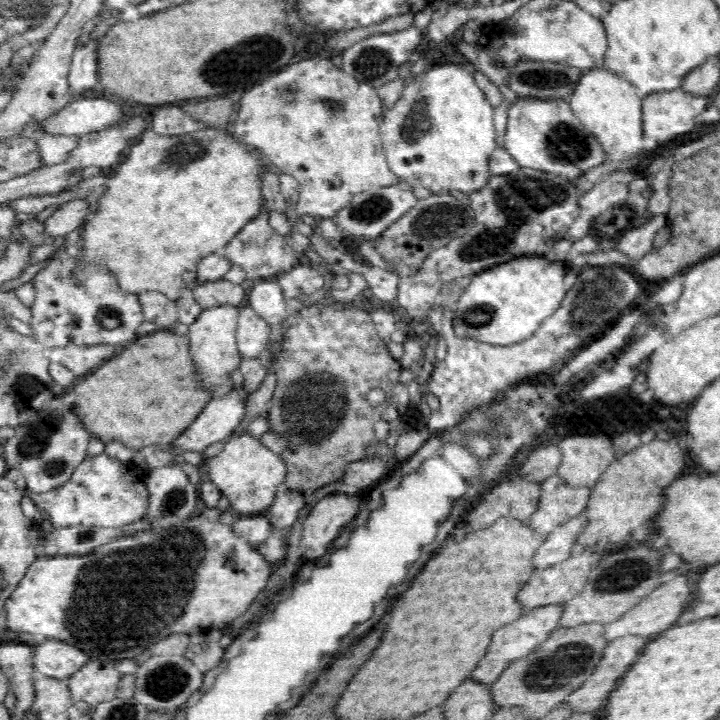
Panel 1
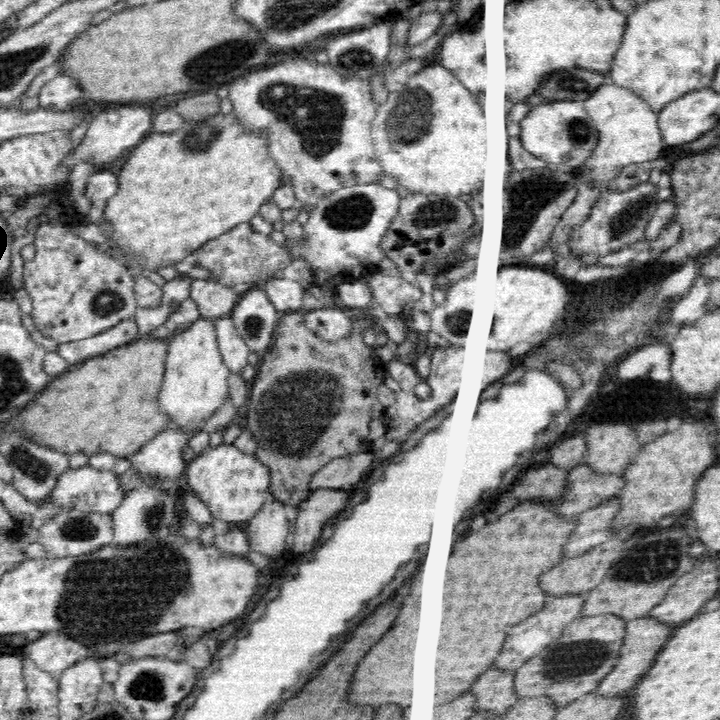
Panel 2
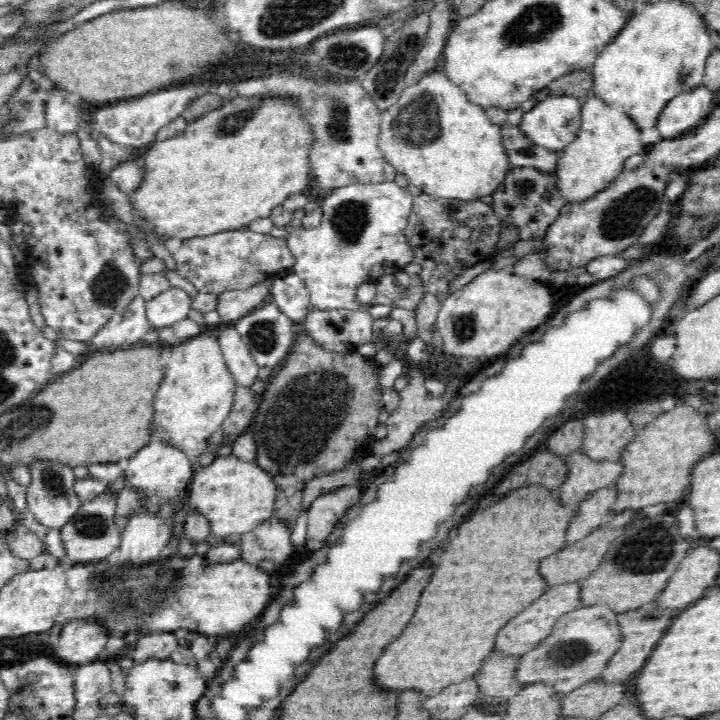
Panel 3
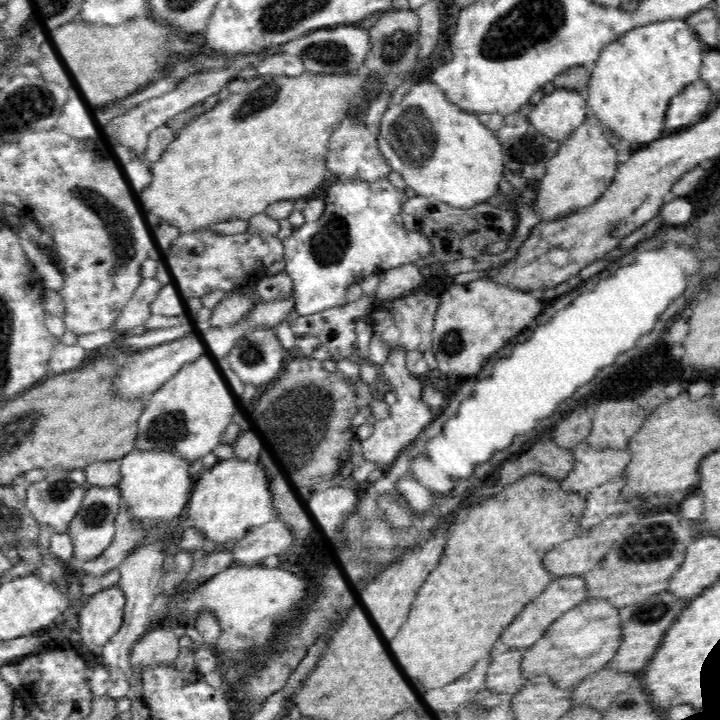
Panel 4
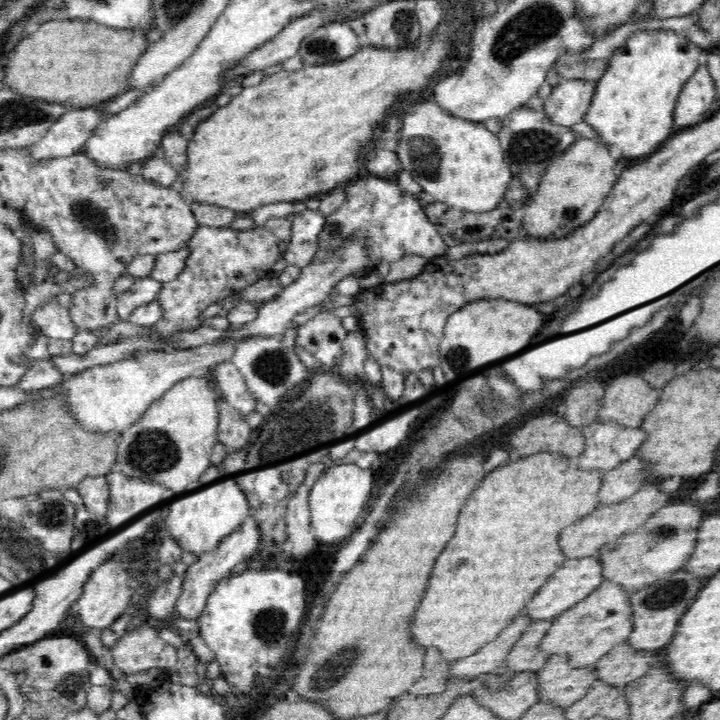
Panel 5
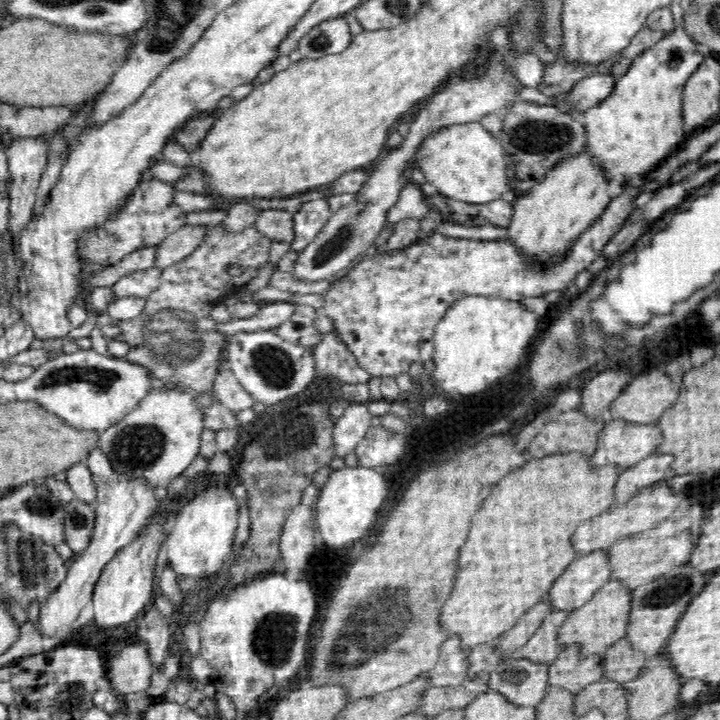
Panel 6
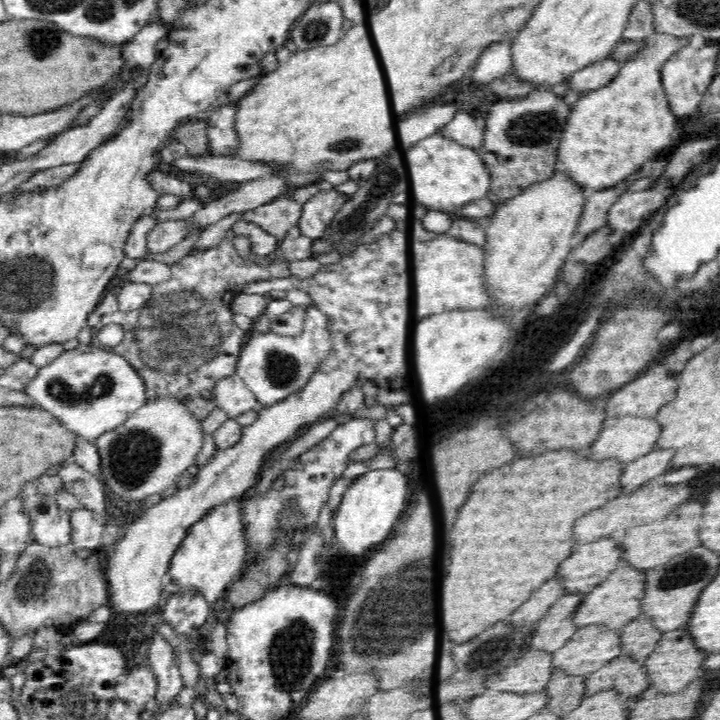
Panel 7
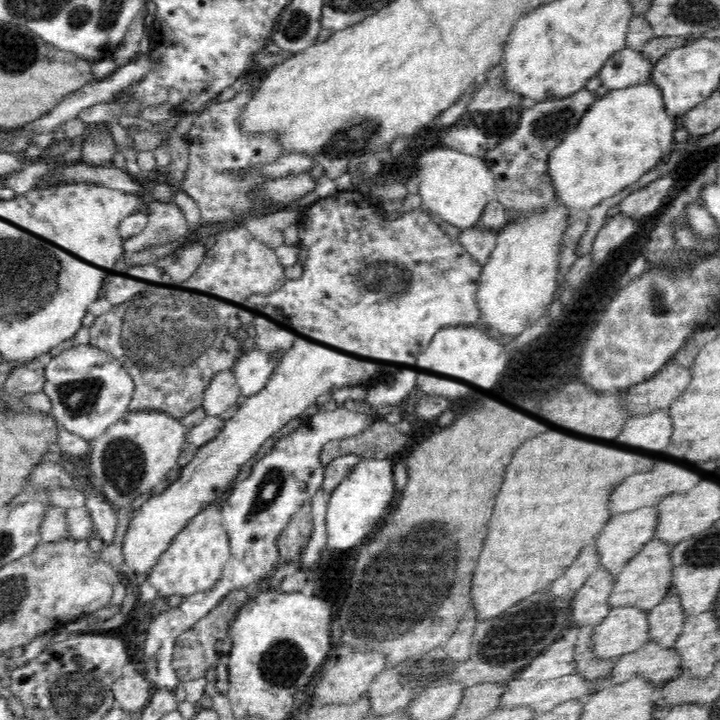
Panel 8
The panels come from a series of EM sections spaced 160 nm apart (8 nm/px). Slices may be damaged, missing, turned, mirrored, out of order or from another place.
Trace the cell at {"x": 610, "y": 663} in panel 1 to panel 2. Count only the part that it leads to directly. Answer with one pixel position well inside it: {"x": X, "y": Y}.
{"x": 646, "y": 637}

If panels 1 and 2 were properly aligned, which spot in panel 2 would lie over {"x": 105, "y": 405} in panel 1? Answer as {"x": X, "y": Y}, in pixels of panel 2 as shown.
{"x": 95, "y": 404}

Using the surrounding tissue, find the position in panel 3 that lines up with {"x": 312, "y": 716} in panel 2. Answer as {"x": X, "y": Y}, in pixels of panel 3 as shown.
{"x": 318, "y": 716}

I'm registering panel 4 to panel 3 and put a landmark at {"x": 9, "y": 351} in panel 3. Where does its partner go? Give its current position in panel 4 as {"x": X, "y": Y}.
{"x": 16, "y": 347}

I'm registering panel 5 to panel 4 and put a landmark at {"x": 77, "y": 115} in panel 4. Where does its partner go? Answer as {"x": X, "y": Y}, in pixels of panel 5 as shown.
{"x": 65, "y": 124}

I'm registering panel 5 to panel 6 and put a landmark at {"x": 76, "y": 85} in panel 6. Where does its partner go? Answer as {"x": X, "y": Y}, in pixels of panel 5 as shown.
{"x": 79, "y": 88}

